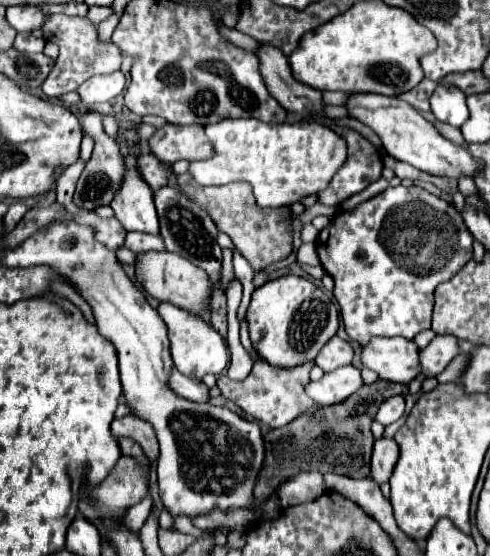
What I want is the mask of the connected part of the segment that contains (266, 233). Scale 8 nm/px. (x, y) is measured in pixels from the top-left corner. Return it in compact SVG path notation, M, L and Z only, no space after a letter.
M180 174L178 186L182 194L196 202L202 210L210 214L220 232L228 234L234 248L248 260L254 272L264 270L272 262L284 260L292 252L292 212L290 206L282 208L260 208L252 196L252 188L244 182L232 182L228 186L200 186L192 176Z

